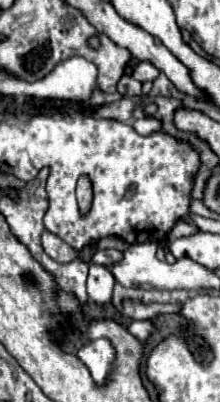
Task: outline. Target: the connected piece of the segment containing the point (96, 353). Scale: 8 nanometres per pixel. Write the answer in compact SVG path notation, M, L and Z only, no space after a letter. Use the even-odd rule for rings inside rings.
M96 339L78 349L78 359L90 369L94 381L98 385L106 383L106 375L110 373L110 363L114 361L114 347L108 339Z

